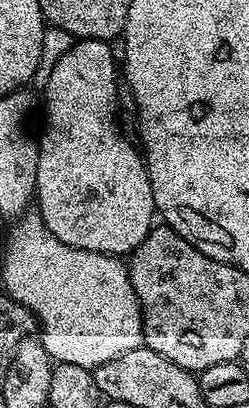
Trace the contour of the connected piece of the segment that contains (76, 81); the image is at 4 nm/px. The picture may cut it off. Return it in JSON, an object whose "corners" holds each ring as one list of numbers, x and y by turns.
{"corners":[[76,39,71,49,67,50,61,58,57,59,57,64,53,66,52,73,49,74,47,83,42,85,43,100,41,96,41,116,43,112,43,132,38,133,39,138,39,161,37,162,37,186,35,187,35,200,37,201,37,211,39,217,45,222,45,226,59,239,65,242,65,246,77,246,81,250,93,250,106,256,116,258,126,257,135,248,141,246,146,236,150,234,153,225,157,220,155,211,155,199,151,183,147,177,147,166,140,149,135,148,119,133,119,128,115,125,115,107,119,104,119,84,121,88,121,68,117,63,117,52,110,43,105,40,81,40]]}

